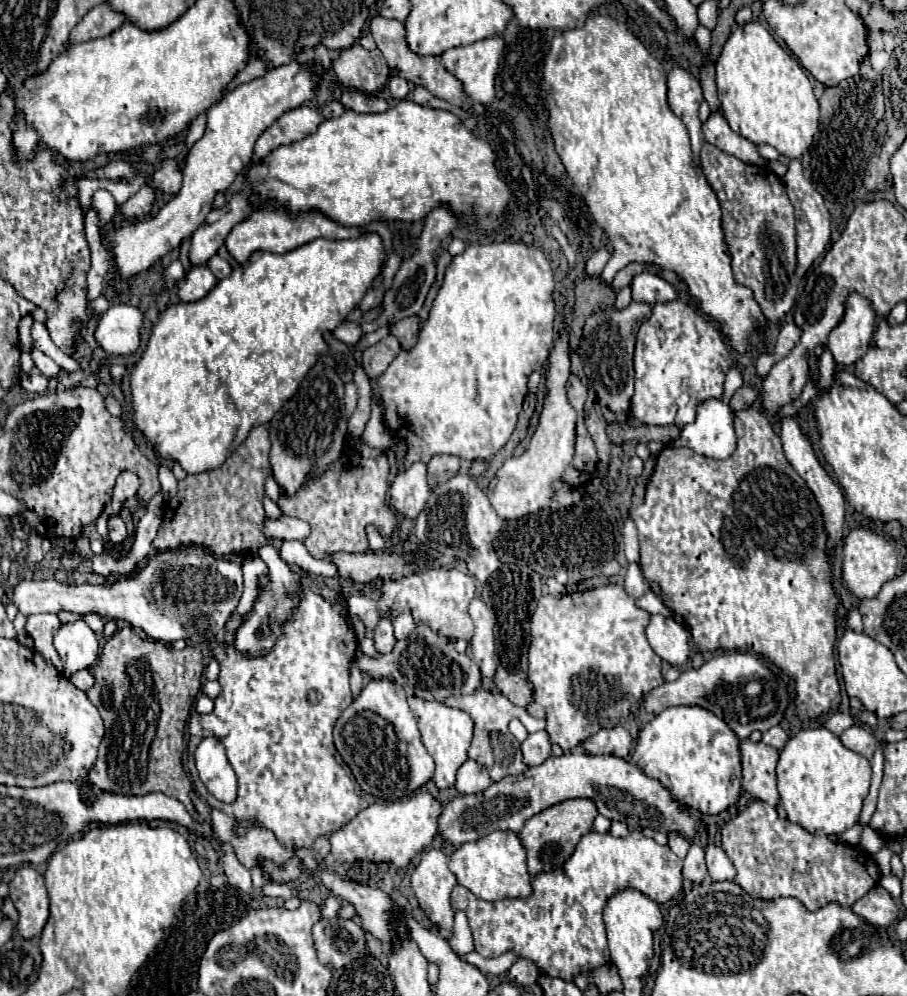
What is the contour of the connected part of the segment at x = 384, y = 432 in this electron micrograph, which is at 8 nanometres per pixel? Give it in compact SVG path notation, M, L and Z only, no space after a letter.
M373 400L373 412L371 412L371 418L365 426L365 432L361 434L363 442L371 448L377 448L377 450L387 450L393 442L389 430L385 428L383 424L383 416L381 416L381 410L379 410L379 404Z

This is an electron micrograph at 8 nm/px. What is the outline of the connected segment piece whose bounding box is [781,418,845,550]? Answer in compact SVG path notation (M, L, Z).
M785 418L781 422L781 442L783 442L783 450L785 450L785 456L789 460L789 464L797 470L797 474L807 482L807 486L811 488L811 492L815 494L819 506L821 506L821 512L823 512L823 518L825 518L825 530L827 530L827 536L829 536L829 542L827 542L827 548L833 550L837 546L837 542L841 540L841 532L843 532L843 516L845 516L845 498L839 490L839 486L829 478L829 474L825 472L825 468L819 464L817 460L817 454L813 450L813 444L809 442L809 438L803 434L801 430L801 424L797 418Z

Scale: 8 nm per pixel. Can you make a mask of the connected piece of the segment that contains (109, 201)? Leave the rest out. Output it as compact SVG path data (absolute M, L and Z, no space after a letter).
M97 190L93 194L93 208L99 212L99 218L101 218L101 228L113 218L115 214L115 208L117 208L117 202L113 200L113 196L107 192L107 190Z

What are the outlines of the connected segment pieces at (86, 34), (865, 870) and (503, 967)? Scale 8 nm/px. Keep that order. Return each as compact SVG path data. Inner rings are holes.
M107 2L97 4L93 10L89 10L89 14L85 14L85 18L77 24L77 28L71 34L71 42L79 44L85 40L93 40L93 38L101 38L107 36L111 32L115 32L123 22L125 22L125 14L113 10Z
M753 800L737 818L729 820L721 828L721 842L723 848L729 856L729 860L737 868L735 882L753 898L761 900L775 900L775 898L785 898L793 896L799 898L809 910L817 910L829 902L839 902L841 906L853 906L857 898L865 896L879 880L877 866L873 862L873 856L863 852L863 862L861 862L861 850L843 842L833 842L827 836L815 836L803 830L799 824L793 824L789 820L783 820L777 816L777 810L769 806L763 800Z
M471 952L471 954L463 956L465 962L477 966L483 974L505 974L513 966L513 962L517 962L517 958L519 956L515 952L505 952L505 954L497 956L497 958L483 958L477 952Z

